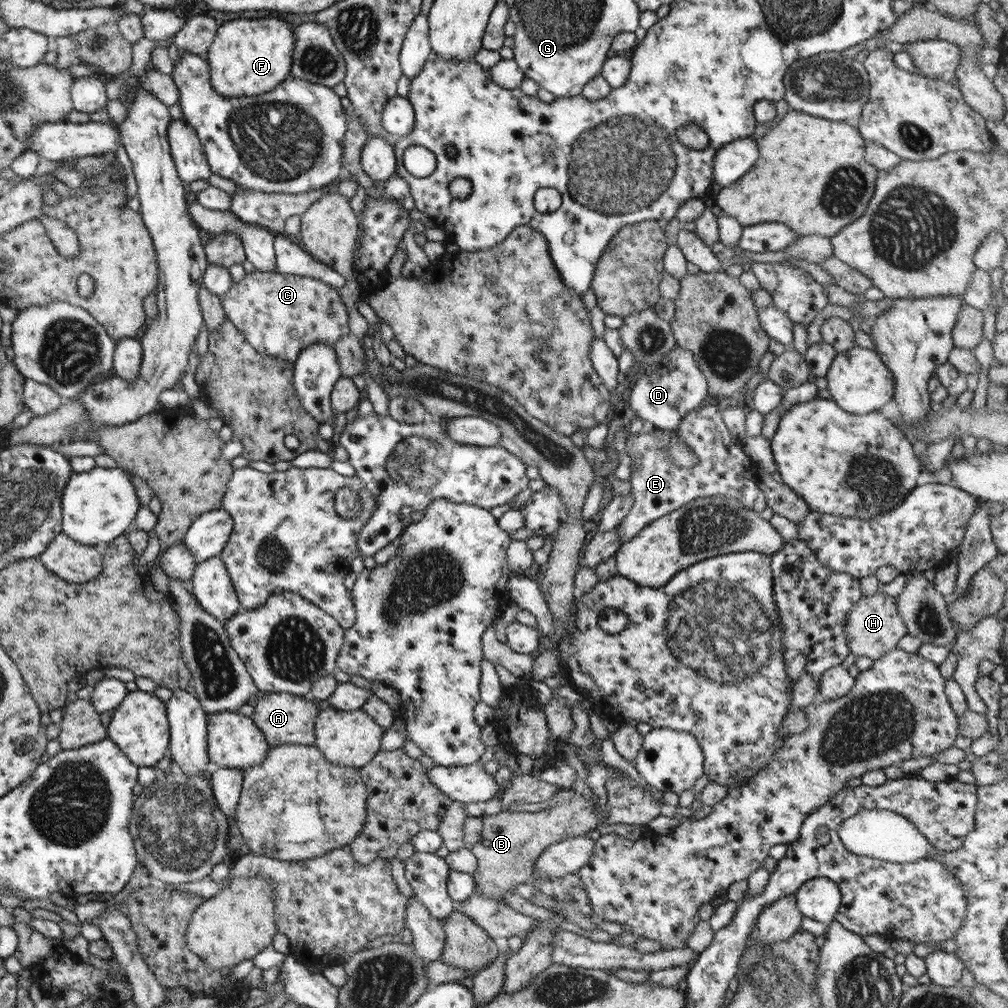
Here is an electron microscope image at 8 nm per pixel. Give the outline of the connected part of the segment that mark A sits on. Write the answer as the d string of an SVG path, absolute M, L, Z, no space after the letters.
M266 693L260 694L253 703L253 714L251 720L261 731L265 742L269 747L285 744L313 745L315 733L313 733L313 722L317 718L318 708L315 702L307 697L291 693Z

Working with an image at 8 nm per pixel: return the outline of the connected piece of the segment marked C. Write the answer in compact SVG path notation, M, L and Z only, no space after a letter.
M252 271L245 273L239 282L233 283L220 298L224 317L243 334L245 340L259 353L293 363L300 350L309 344L333 345L341 336L347 335L348 322L345 306L337 290L317 278L294 274Z

